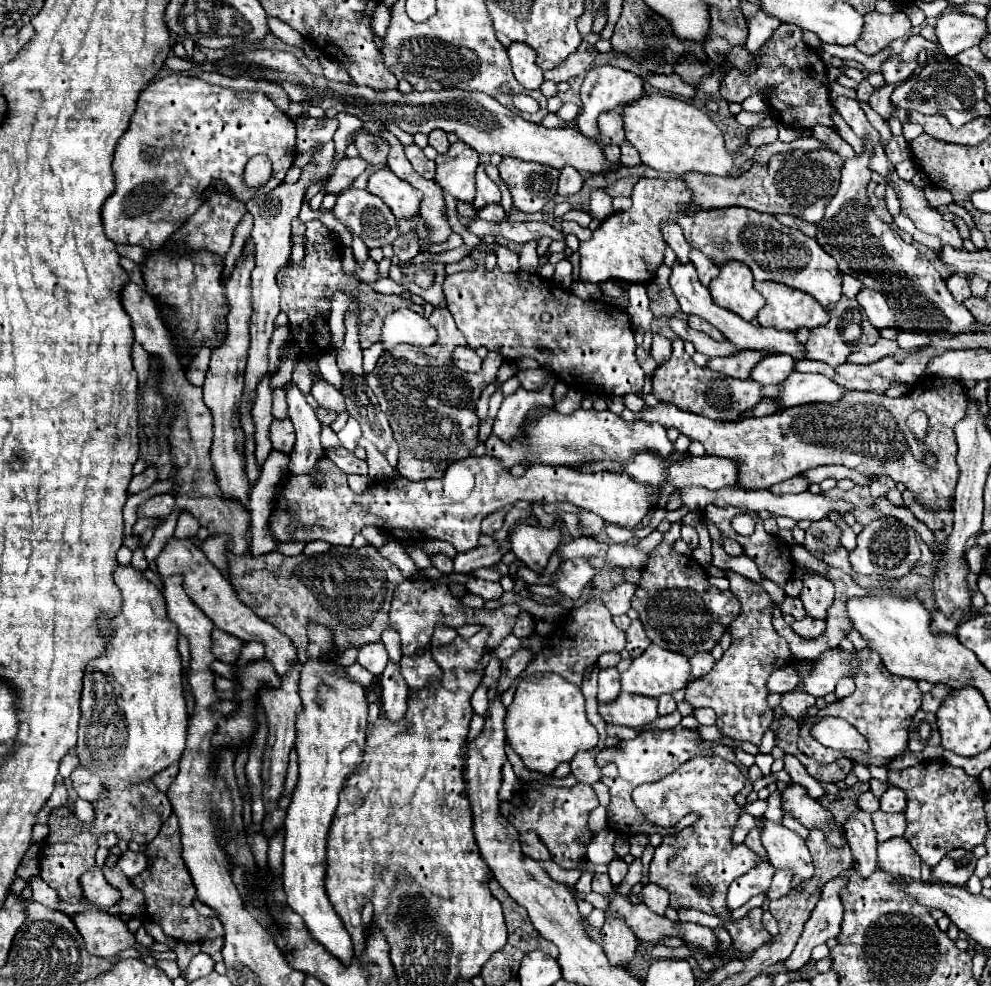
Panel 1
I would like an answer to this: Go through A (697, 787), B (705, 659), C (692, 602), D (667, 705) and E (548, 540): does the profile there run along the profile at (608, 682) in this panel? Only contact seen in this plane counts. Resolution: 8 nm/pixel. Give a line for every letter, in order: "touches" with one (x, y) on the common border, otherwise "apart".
A: apart
B: apart
C: apart
D: apart
E: apart

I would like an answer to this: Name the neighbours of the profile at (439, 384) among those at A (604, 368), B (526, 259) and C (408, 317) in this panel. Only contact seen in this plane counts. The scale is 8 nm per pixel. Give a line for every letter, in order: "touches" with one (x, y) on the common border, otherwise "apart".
A: touches (457, 326)
B: apart
C: touches (436, 332)

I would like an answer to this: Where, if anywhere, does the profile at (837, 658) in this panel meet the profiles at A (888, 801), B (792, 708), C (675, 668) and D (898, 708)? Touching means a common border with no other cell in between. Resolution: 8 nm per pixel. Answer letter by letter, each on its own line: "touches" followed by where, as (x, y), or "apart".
A: apart
B: touches (809, 693)
C: apart
D: touches (855, 664)

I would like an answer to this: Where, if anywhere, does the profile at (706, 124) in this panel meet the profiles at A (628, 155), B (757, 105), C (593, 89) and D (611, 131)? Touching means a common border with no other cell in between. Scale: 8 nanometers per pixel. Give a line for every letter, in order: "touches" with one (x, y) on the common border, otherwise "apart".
A: touches (634, 148)
B: apart
C: touches (630, 101)
D: touches (623, 124)

